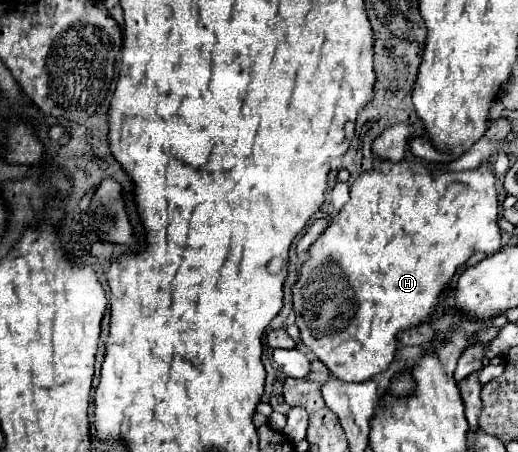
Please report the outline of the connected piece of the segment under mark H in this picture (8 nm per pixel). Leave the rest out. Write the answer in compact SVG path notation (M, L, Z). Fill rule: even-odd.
M384 161L380 163L380 167L362 173L354 181L348 203L340 209L340 213L334 217L330 227L312 245L312 257L300 269L300 277L292 287L294 307L296 307L296 325L300 327L300 339L330 369L334 377L342 381L354 381L354 383L370 381L376 373L386 371L390 363L394 361L394 353L398 349L398 333L420 325L432 313L432 309L438 305L442 291L446 291L448 285L452 283L456 271L462 265L466 265L466 261L474 253L496 253L500 247L502 247L502 231L498 227L498 193L494 185L494 173L490 171L488 165L484 165L482 169L474 169L474 171L434 171L424 161L414 161L414 163Z

